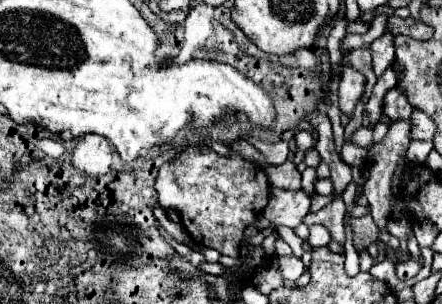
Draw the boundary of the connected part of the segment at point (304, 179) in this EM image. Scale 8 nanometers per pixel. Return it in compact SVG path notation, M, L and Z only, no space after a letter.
M307 167L304 170L304 174L301 174L301 184L302 190L305 190L305 192L309 192L309 196L311 196L311 198L316 194L314 188L315 182L316 170Z

